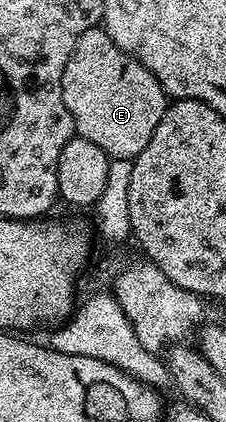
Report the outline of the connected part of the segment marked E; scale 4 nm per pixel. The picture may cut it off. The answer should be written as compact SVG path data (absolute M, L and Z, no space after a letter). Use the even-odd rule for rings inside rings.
M101 27L79 35L75 51L67 59L61 86L76 136L91 139L110 159L118 161L132 161L141 154L167 108L167 94L159 79L143 63L124 53Z

